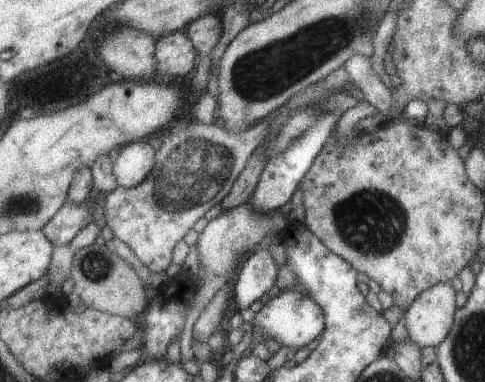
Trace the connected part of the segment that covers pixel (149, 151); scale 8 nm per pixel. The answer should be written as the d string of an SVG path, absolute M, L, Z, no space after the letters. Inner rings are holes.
M147 140L135 141L118 151L113 173L121 187L133 188L141 185L156 165L157 151Z

